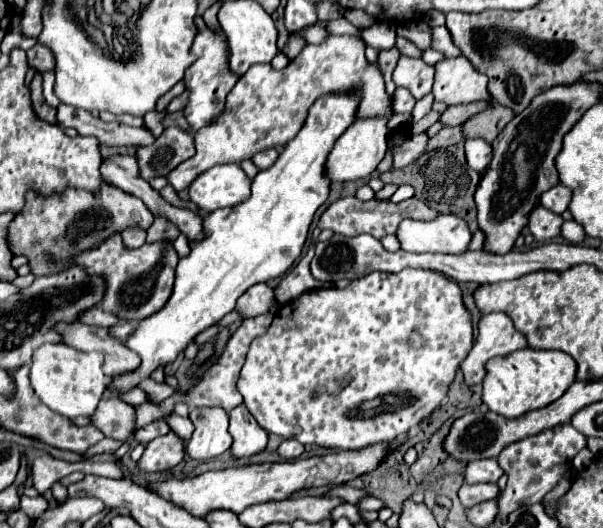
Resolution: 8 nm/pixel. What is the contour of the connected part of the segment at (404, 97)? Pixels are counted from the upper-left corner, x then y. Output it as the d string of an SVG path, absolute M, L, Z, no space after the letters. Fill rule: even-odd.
M396 88L396 92L394 92L394 104L392 104L394 112L412 112L414 104L416 104L416 100L410 94L410 90Z

